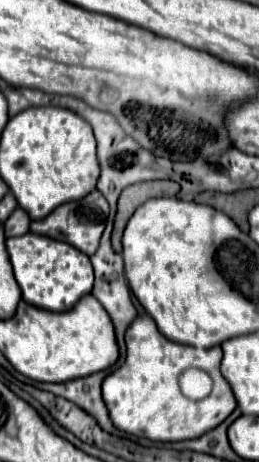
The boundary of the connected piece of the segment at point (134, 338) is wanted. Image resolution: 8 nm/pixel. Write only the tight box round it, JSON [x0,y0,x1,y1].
[102,315,236,441]

